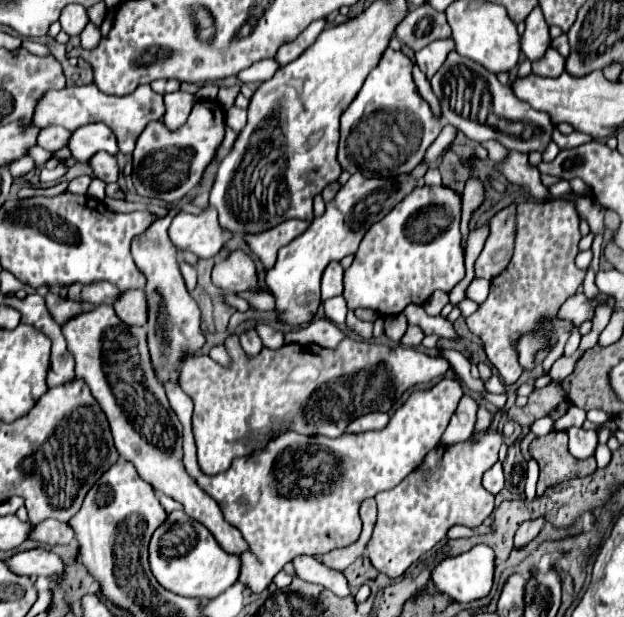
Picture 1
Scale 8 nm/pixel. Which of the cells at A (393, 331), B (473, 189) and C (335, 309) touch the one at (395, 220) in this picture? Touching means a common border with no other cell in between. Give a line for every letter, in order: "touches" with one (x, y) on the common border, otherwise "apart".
A: touches (393, 315)
B: touches (461, 205)
C: touches (345, 302)

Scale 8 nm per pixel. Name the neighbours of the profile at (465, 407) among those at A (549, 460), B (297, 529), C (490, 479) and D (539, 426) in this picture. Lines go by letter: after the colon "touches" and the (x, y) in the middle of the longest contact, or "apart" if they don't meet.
A: apart
B: touches (450, 418)
C: apart
D: apart

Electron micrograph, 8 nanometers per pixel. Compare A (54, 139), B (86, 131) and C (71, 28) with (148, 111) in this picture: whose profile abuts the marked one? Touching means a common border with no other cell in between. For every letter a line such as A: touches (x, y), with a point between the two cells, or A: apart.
A: touches (58, 125)
B: touches (105, 124)
C: apart

